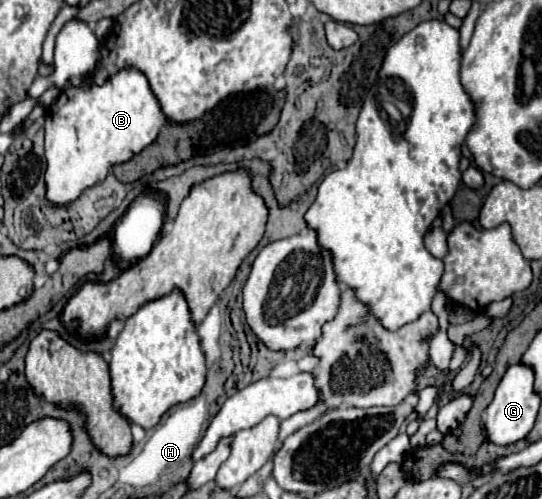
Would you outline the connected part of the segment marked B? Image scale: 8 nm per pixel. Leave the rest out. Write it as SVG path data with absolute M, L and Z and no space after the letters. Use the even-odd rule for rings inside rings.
M121 69L101 87L83 85L81 89L63 89L47 109L45 123L47 203L65 207L77 201L87 189L105 181L115 165L133 159L149 147L163 123L165 117L159 101L153 97L145 75L137 69Z

